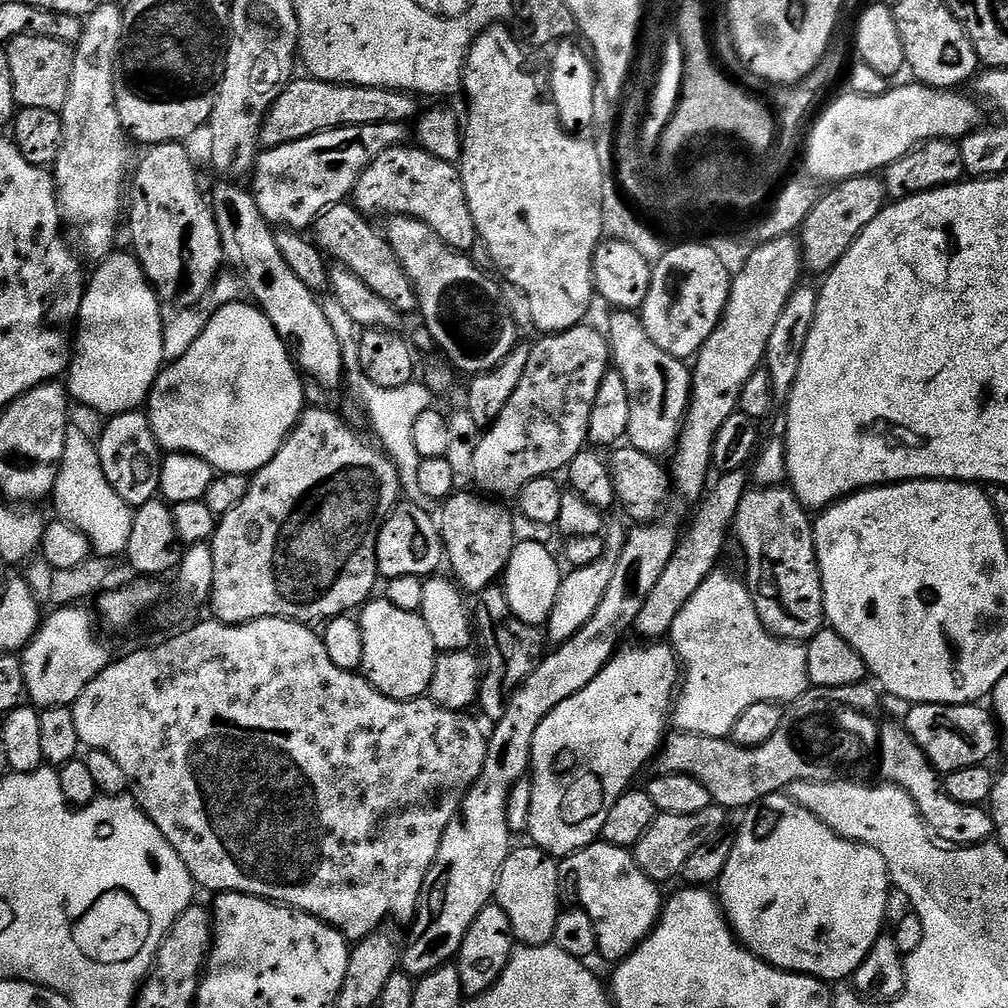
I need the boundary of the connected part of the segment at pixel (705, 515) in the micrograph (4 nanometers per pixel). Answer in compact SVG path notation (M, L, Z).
M744 470L726 472L719 478L721 480L716 485L713 483L703 493L702 499L699 501L699 503L701 502L700 509L697 510L696 517L693 518L692 525L688 528L688 533L685 536L683 533L679 537L666 570L662 570L662 578L658 578L658 586L654 586L654 590L650 590L642 610L638 614L634 632L640 636L648 636L644 638L649 641L657 641L671 633L674 618L678 618L682 606L686 606L686 602L690 602L690 598L694 596L694 590L698 590L698 586L702 586L702 582L706 582L710 573L717 571L716 559L723 552L724 542L728 536L730 538L730 529L733 527L740 499L750 487L749 473Z

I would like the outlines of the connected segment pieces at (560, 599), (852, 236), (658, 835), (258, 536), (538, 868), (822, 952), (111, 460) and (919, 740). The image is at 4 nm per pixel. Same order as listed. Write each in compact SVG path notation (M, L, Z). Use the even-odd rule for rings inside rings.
M612 524L607 528L608 525L603 529L602 547L596 561L581 568L572 568L569 576L567 573L561 579L557 598L554 599L554 606L546 623L546 636L553 645L565 644L567 640L574 638L574 634L578 634L578 630L582 630L582 626L586 626L586 622L590 622L590 618L594 618L594 610L598 610L598 602L602 602L606 586L610 586L611 580L614 579L614 566L618 558L622 558L628 532L620 524Z
M869 174L867 176L855 176L849 180L839 181L828 193L821 195L817 199L815 206L810 210L810 214L804 220L804 224L798 229L798 239L802 249L802 260L812 272L820 272L819 274L827 274L831 272L833 266L843 258L846 250L855 242L862 234L862 230L866 226L870 226L870 222L874 222L874 218L878 218L880 211L886 206L886 189L884 181L879 175Z
M709 806L698 814L679 816L669 812L657 815L656 820L650 825L642 838L636 844L634 855L636 864L648 877L657 882L672 880L679 877L686 866L686 858L698 850L698 846L708 843L717 835L716 832L724 824L725 809L719 806Z
M305 407L300 420L293 428L292 433L284 439L284 445L274 454L274 458L270 458L270 462L266 462L266 466L259 468L249 479L246 494L238 502L238 506L234 506L227 514L219 517L216 533L212 535L210 541L212 557L214 558L214 578L212 579L210 601L212 600L211 615L215 619L224 624L245 624L267 616L283 616L286 620L299 620L301 622L320 620L319 622L324 622L334 616L351 613L368 603L373 595L372 587L375 586L376 580L378 581L376 535L380 533L382 513L396 507L401 499L400 487L402 487L398 470L391 458L388 457L388 453L373 443L371 439L369 440L363 440L338 413L331 412L328 408Z
M535 846L513 847L496 879L495 903L506 912L512 935L521 945L543 948L552 944L554 926L558 922L562 877L557 861Z
M787 794L762 798L750 805L743 816L740 833L732 840L726 870L718 881L719 903L740 943L765 964L784 972L799 972L825 982L855 977L885 931L890 881L882 854L831 832Z
M143 411L123 412L111 417L105 424L108 425L105 426L100 440L98 436L102 474L106 474L106 482L110 482L110 486L114 486L118 498L125 500L134 510L141 508L146 502L157 499L160 490L160 466L162 463L160 443L157 442L156 436L152 433L150 422Z
M913 704L907 710L906 727L913 742L941 774L966 766L987 765L996 748L997 725L987 707L975 704ZM988 711L988 712L987 712ZM993 724L993 725L992 725Z

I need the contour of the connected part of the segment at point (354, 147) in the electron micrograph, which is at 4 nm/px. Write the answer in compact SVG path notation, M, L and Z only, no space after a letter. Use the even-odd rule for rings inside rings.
M374 122L364 125L346 125L343 128L326 129L276 148L265 147L257 155L254 175L251 177L250 191L256 197L258 210L267 218L268 223L280 228L308 230L315 225L317 218L333 204L343 204L356 191L356 183L370 162L386 150L409 143L410 132L403 123Z

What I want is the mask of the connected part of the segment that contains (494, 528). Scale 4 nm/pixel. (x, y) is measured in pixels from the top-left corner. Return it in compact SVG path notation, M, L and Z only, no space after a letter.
M456 492L449 496L441 505L438 527L456 582L467 593L479 594L491 587L506 569L516 539L511 509L504 508L499 501L474 494Z

